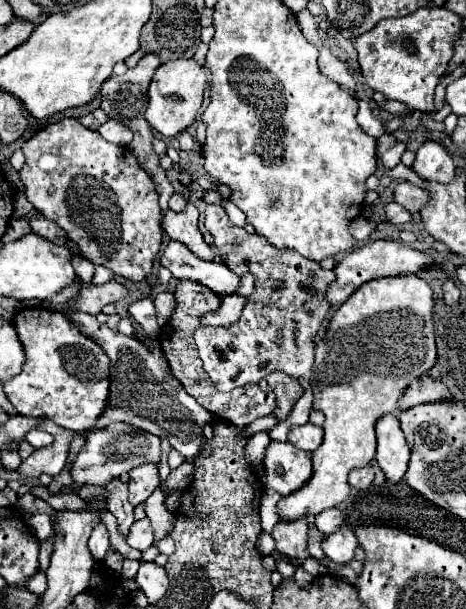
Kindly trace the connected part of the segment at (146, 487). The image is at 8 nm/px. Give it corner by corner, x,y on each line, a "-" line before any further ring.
139,465
135,469
131,469
131,479
129,479
129,501
131,505
139,505
143,503
153,489
159,485
159,473
155,465

